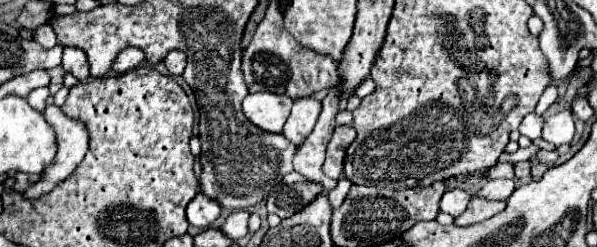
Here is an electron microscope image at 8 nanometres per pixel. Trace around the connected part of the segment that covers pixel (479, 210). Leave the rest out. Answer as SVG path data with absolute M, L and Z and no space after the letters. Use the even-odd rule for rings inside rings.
M473 196L469 202L469 208L455 218L455 226L467 228L479 222L485 222L495 214L499 214L503 208L505 208L505 202L487 202L487 200L481 200L479 196Z

